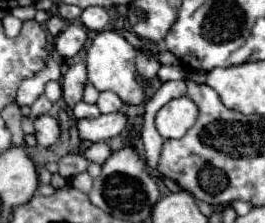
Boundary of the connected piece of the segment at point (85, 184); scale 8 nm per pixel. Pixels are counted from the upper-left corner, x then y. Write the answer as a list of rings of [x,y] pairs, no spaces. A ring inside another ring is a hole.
[[[81,173],[81,175],[77,175],[77,177],[71,181],[71,185],[73,185],[75,189],[83,191],[83,193],[89,193],[89,191],[91,191],[91,185],[93,185],[93,179],[91,179],[87,173]]]

